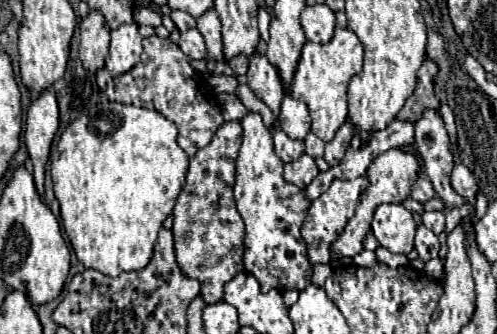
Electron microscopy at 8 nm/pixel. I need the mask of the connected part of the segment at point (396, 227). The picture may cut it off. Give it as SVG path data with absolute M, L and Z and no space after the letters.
M381 204L375 210L371 226L383 248L395 254L409 254L413 250L417 224L403 204Z

